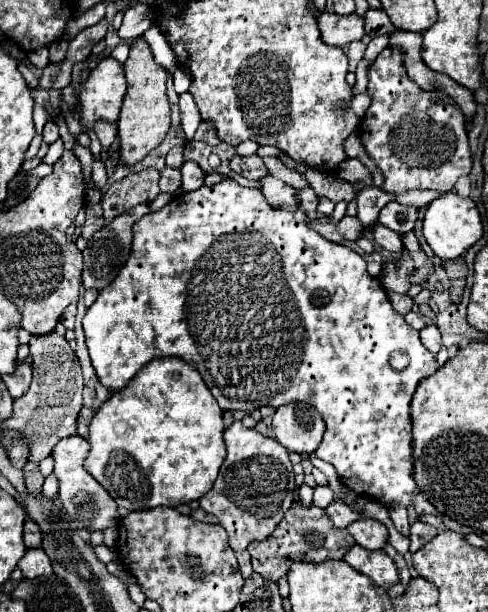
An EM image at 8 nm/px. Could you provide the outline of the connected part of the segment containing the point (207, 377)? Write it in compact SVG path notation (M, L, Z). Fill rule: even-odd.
M224 179L212 187L200 187L190 193L176 195L166 207L162 207L156 213L146 213L140 221L132 225L134 239L132 239L132 253L126 261L126 265L120 269L112 285L108 289L102 289L96 303L86 311L84 315L84 333L88 341L88 351L92 365L100 377L100 381L108 389L122 389L128 385L128 381L138 373L140 367L144 367L148 361L158 359L158 357L180 357L186 363L192 363L198 373L204 377L204 383L216 397L218 405L224 411L252 411L260 409L264 405L272 407L282 407L292 401L306 401L310 403L324 419L326 423L326 433L320 443L320 447L314 451L322 461L328 461L334 465L338 477L342 479L344 487L354 491L360 497L366 497L370 501L376 501L380 505L404 505L410 507L414 499L414 491L418 489L414 481L414 457L412 457L412 433L410 433L410 399L416 391L416 385L420 379L426 379L436 373L438 365L434 355L422 345L420 333L412 329L404 315L396 313L386 299L386 291L382 285L376 281L366 271L366 261L352 251L350 247L332 243L324 237L320 237L314 229L306 225L306 213L298 209L296 213L284 211L284 209L274 209L268 205L266 197L260 193L260 189L246 189L240 187L232 179ZM392 353L406 353L410 363L406 369L398 371L390 367L390 357Z

